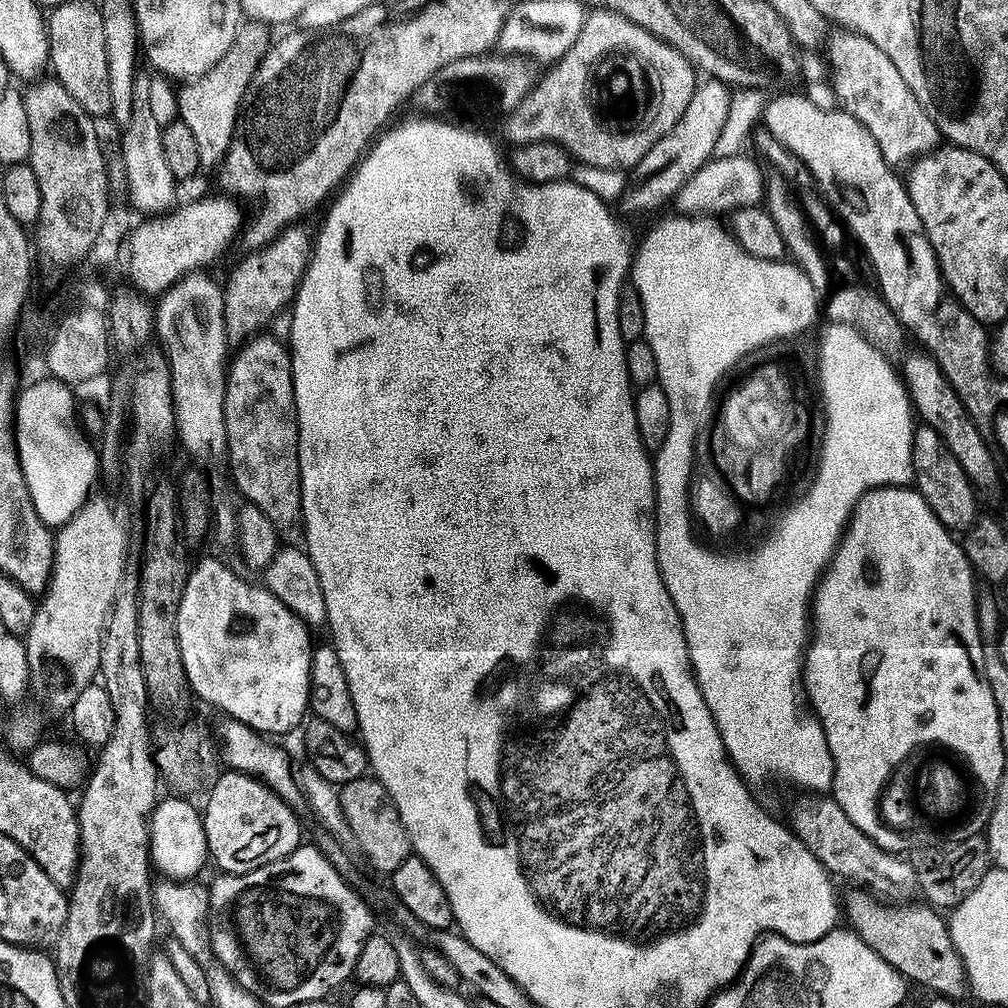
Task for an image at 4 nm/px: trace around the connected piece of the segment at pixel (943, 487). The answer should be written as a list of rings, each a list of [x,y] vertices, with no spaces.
[[[921,423],[912,434],[912,478],[916,491],[945,528],[967,530],[971,527],[978,515],[977,489],[966,478],[966,470],[962,470],[958,458],[954,458],[946,442],[942,442],[938,430],[926,423]]]

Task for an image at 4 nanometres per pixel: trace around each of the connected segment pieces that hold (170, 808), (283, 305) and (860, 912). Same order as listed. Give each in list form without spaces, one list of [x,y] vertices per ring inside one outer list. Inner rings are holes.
[[[163,797],[150,815],[149,854],[153,867],[157,871],[159,869],[165,879],[177,882],[197,879],[197,875],[209,859],[201,811],[182,798]]]
[[[297,222],[291,228],[285,228],[264,248],[258,248],[247,253],[248,257],[233,270],[228,281],[223,281],[223,294],[225,306],[225,330],[229,341],[247,341],[249,338],[263,333],[275,318],[277,312],[287,309],[296,299],[296,289],[300,286],[300,280],[308,269],[308,262],[312,259],[313,233],[304,229],[303,223]]]
[[[852,890],[848,897],[843,897],[842,912],[848,920],[852,923],[851,931],[858,937],[859,943],[865,948],[874,950],[874,954],[878,954],[884,961],[886,961],[891,968],[899,972],[901,976],[912,980],[916,984],[921,984],[924,988],[929,988],[932,994],[945,1000],[954,1000],[957,1002],[963,1001],[965,995],[969,995],[970,989],[968,986],[968,975],[964,969],[964,959],[958,954],[958,950],[952,941],[952,935],[948,932],[948,926],[943,916],[937,909],[929,906],[927,903],[906,902],[903,903],[897,912],[894,912],[893,907],[888,908],[883,912],[881,901],[873,896],[867,890]]]

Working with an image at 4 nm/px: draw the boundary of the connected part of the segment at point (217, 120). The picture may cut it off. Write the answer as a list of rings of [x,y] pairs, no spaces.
[[[248,22],[236,34],[236,40],[226,50],[224,57],[218,61],[204,76],[189,80],[177,91],[179,119],[190,126],[194,139],[198,141],[198,158],[200,167],[206,173],[215,173],[224,162],[228,148],[232,144],[232,135],[236,133],[236,122],[240,119],[240,109],[252,78],[265,52],[270,47],[269,29],[259,22]]]

